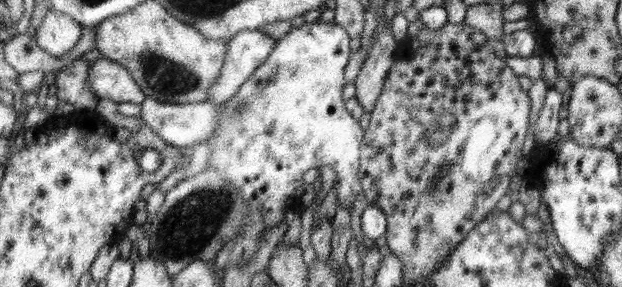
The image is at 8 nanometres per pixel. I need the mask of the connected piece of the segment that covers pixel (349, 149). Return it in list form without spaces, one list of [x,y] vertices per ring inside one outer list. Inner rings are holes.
[[[316,21],[316,22],[311,22],[311,23],[304,23],[300,27],[293,27],[291,31],[282,37],[282,39],[278,40],[275,46],[275,49],[271,51],[271,54],[266,58],[266,61],[262,63],[262,65],[259,65],[258,69],[256,69],[255,73],[251,75],[250,78],[247,79],[246,82],[243,83],[242,86],[240,86],[240,89],[227,101],[222,104],[221,110],[219,111],[219,116],[217,117],[217,128],[214,130],[214,133],[207,139],[207,144],[208,147],[211,149],[211,155],[209,158],[209,166],[207,168],[213,168],[217,169],[225,179],[227,179],[234,187],[239,187],[241,196],[244,198],[244,201],[247,203],[247,207],[249,207],[249,210],[247,211],[247,219],[249,219],[242,227],[242,231],[238,233],[238,236],[232,237],[222,249],[220,249],[220,252],[216,255],[216,258],[214,259],[214,263],[216,264],[216,267],[221,270],[226,270],[226,268],[232,268],[234,266],[242,266],[242,264],[246,264],[256,252],[259,251],[258,246],[260,246],[260,236],[266,232],[266,230],[269,229],[269,227],[274,227],[275,225],[279,225],[283,219],[286,217],[286,212],[288,209],[295,209],[298,208],[298,205],[296,203],[299,202],[299,198],[297,196],[298,192],[296,191],[297,189],[300,189],[300,186],[305,186],[305,176],[308,170],[317,170],[319,167],[324,167],[324,165],[328,165],[328,167],[334,168],[334,171],[336,171],[337,175],[337,184],[336,184],[336,191],[337,191],[337,205],[348,205],[350,207],[350,210],[353,206],[353,202],[355,201],[356,197],[362,193],[362,185],[359,182],[359,159],[362,154],[362,145],[364,142],[364,132],[362,130],[362,127],[359,124],[359,120],[356,119],[355,117],[352,117],[350,115],[350,112],[344,107],[344,99],[342,99],[342,87],[344,87],[344,69],[346,69],[346,65],[348,65],[348,59],[350,59],[350,55],[352,55],[352,49],[350,49],[350,37],[351,35],[348,35],[344,29],[342,29],[342,26],[340,24],[329,22],[323,22],[323,21]]]

